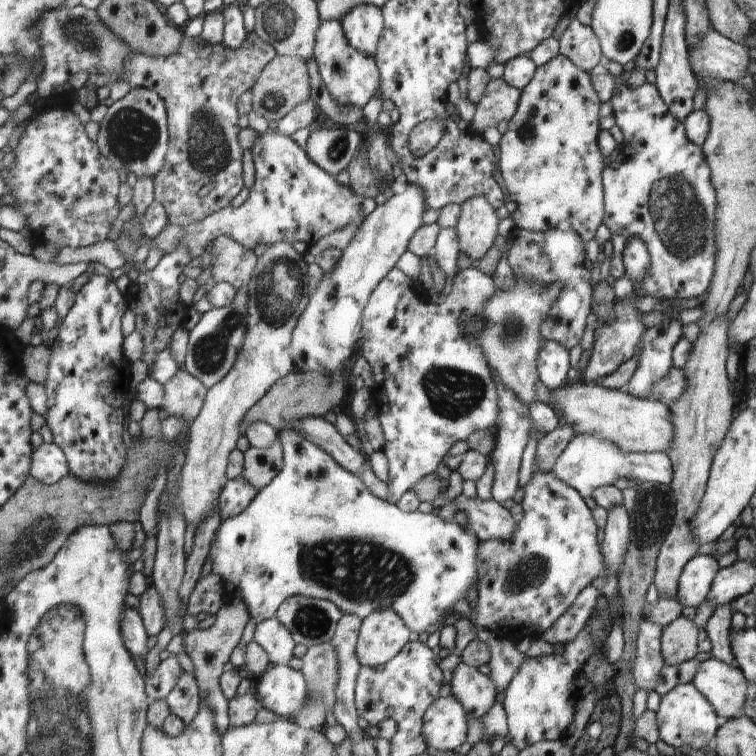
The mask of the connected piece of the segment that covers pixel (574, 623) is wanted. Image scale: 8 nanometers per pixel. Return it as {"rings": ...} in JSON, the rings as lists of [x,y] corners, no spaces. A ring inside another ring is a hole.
{"rings":[[[589,585],[578,594],[576,601],[540,638],[551,645],[568,645],[591,620],[592,612],[597,606],[601,592]]]}

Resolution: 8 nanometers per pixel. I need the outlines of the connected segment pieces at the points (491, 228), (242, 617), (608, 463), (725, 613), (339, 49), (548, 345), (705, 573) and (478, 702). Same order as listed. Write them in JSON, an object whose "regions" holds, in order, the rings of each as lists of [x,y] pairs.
{"regions":[[[[486,196],[468,198],[462,205],[461,216],[456,226],[461,252],[472,261],[482,258],[494,244],[498,216]]],[[[238,596],[236,600],[227,599],[216,615],[216,622],[209,629],[196,629],[191,632],[184,632],[184,636],[186,652],[194,662],[196,678],[199,681],[204,696],[204,703],[205,698],[208,697],[212,711],[215,713],[215,720],[218,722],[219,732],[222,734],[230,726],[229,700],[226,699],[221,692],[219,679],[224,673],[224,665],[230,661],[230,656],[234,648],[241,642],[242,634],[252,619],[247,604],[243,602],[240,596]]],[[[578,433],[558,456],[550,473],[582,494],[583,500],[590,500],[596,489],[614,485],[618,478],[669,486],[674,479],[674,466],[666,453],[628,453],[613,441]]],[[[719,605],[715,608],[713,616],[708,620],[706,631],[707,643],[712,647],[710,651],[714,659],[719,659],[730,665],[737,665],[731,648],[731,621],[735,611],[728,605]]],[[[327,21],[320,26],[316,36],[314,58],[324,84],[332,96],[346,111],[350,106],[362,108],[370,102],[370,98],[379,91],[379,68],[374,57],[360,53],[351,46],[344,33],[341,21]]],[[[546,341],[539,353],[539,380],[547,391],[554,391],[568,384],[570,370],[569,350],[555,341]]],[[[700,554],[693,558],[679,579],[679,593],[676,596],[679,604],[683,607],[699,607],[708,599],[719,570],[715,556]]],[[[460,663],[450,683],[451,694],[463,705],[471,720],[481,720],[495,704],[497,689],[494,682],[476,668]]]]}

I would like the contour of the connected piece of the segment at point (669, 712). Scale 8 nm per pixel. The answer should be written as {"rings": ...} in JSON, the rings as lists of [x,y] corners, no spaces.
{"rings":[[[693,683],[679,685],[662,697],[660,709],[655,716],[660,739],[674,749],[690,746],[702,751],[713,746],[720,728],[718,712]]]}

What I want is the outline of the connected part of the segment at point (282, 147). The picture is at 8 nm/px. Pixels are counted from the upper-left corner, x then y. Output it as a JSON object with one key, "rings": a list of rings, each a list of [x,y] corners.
{"rings":[[[278,132],[276,134],[259,134],[252,153],[256,168],[256,182],[250,189],[248,200],[242,206],[239,208],[229,206],[229,208],[213,213],[202,223],[195,223],[188,227],[170,222],[155,239],[149,240],[145,237],[143,246],[148,244],[152,248],[158,246],[166,254],[175,251],[182,243],[191,250],[194,260],[194,254],[200,254],[210,248],[212,242],[221,235],[227,235],[234,241],[238,241],[243,248],[252,250],[258,244],[265,244],[270,247],[280,242],[305,242],[306,245],[311,246],[312,242],[320,240],[322,236],[340,230],[340,226],[344,228],[344,226],[354,224],[358,228],[363,222],[361,200],[357,199],[357,195],[351,190],[350,186],[340,186],[336,182],[337,178],[319,168],[307,156],[306,150],[302,149],[291,137],[283,136],[282,133]]]}

